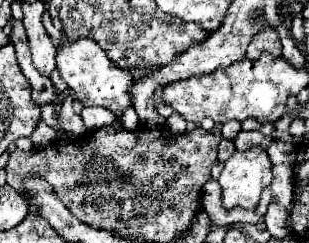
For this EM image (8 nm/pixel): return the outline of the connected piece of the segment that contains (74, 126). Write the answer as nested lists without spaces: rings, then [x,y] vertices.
[[[64,99],[64,101],[62,101],[60,119],[62,119],[62,127],[64,127],[64,131],[70,133],[72,137],[80,137],[80,135],[88,133],[86,127],[84,127],[84,123],[82,123],[82,117],[76,115],[74,109],[72,109],[72,99]]]

